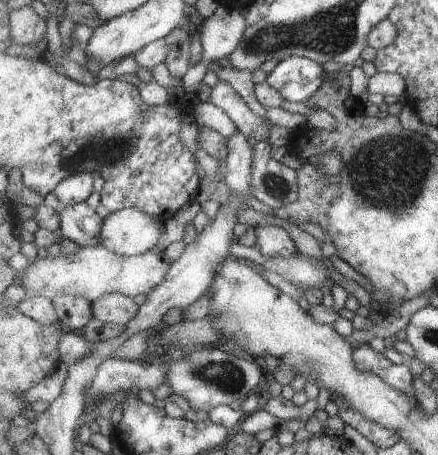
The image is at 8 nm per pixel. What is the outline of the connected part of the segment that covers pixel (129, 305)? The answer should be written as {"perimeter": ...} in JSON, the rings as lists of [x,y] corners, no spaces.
{"perimeter":[[[111,293],[92,303],[93,316],[103,324],[127,324],[135,318],[140,306],[132,297],[121,293]]]}

